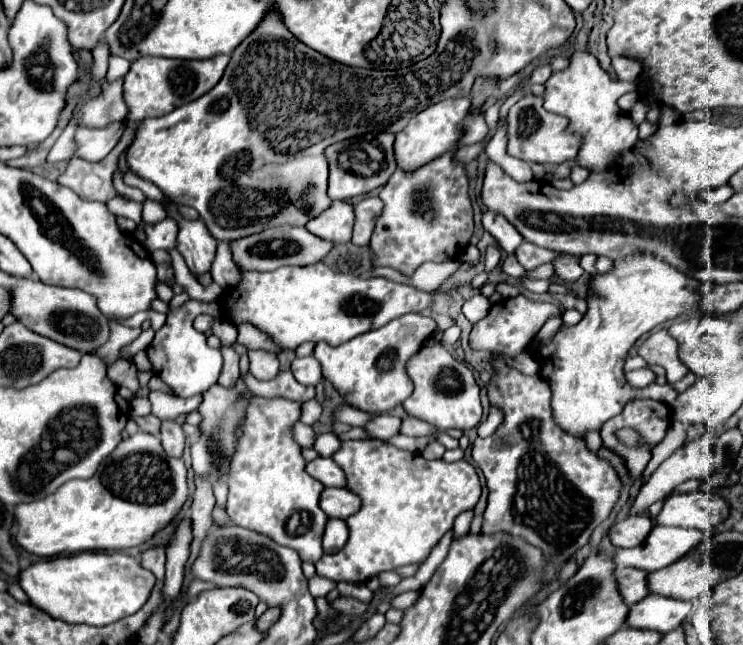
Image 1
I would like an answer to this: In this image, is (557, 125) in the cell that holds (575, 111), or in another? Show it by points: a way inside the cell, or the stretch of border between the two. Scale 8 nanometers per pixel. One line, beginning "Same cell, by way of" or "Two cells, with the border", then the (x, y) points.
Two cells, with the border (543, 96), (544, 107), (549, 112), (566, 116), (569, 121), (568, 131), (580, 134), (581, 138), (584, 139), (584, 144), (580, 147), (577, 157)

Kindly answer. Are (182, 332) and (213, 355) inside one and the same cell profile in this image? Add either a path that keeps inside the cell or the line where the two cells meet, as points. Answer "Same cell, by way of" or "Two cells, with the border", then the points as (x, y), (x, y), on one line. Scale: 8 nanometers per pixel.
Same cell, by way of (194, 348)

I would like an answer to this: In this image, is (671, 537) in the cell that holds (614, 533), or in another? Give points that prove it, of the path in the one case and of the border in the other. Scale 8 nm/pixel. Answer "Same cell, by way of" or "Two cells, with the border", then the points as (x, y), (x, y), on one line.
Two cells, with the border (614, 547), (636, 548), (637, 546), (641, 546), (641, 544), (645, 543), (647, 536), (649, 536), (649, 534), (653, 531), (654, 526)

